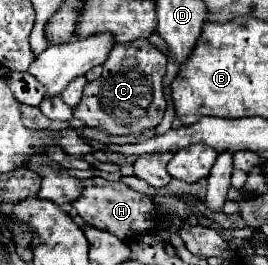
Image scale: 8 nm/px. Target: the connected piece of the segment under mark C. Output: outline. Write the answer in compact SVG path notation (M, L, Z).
M138 38L126 44L116 44L110 58L104 62L102 76L84 86L80 104L74 108L74 118L82 120L84 126L88 128L98 128L112 136L142 134L146 128L156 128L162 122L164 112L166 112L166 100L162 92L164 74L166 74L166 56L156 46L152 46L146 38Z

